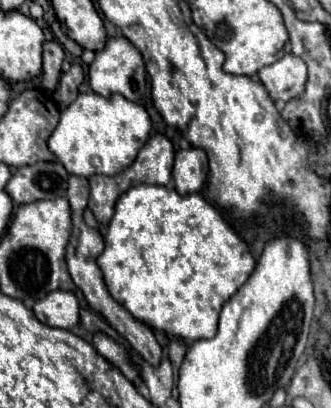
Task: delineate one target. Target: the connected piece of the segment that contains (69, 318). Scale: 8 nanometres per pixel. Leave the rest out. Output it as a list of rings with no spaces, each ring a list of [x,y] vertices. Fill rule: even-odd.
[[[57,290],[49,292],[49,296],[41,298],[33,306],[35,316],[49,326],[71,330],[79,324],[79,304],[73,292]]]

